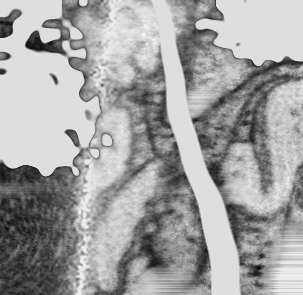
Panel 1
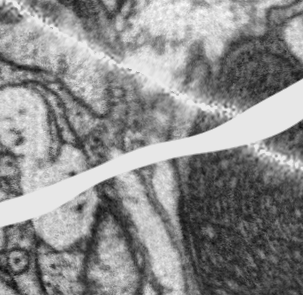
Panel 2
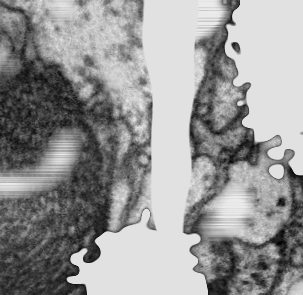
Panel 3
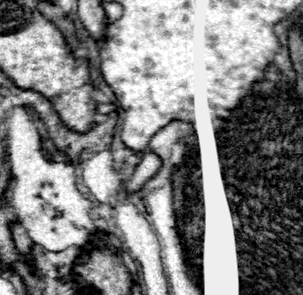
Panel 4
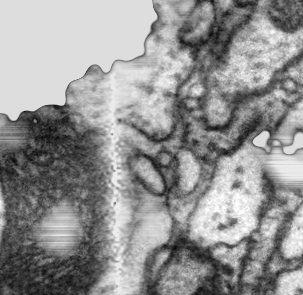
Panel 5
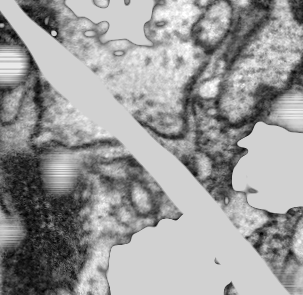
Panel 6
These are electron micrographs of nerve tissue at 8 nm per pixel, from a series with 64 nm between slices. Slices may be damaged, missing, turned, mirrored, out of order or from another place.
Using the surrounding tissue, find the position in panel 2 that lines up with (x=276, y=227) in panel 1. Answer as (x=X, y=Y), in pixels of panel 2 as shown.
(x=47, y=249)

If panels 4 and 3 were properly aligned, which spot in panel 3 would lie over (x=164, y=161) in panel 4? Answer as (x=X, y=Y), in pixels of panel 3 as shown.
(x=117, y=161)

